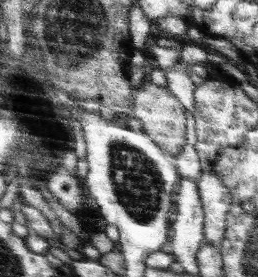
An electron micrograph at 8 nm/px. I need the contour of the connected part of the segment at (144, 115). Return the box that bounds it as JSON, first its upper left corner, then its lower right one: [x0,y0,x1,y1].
[132,81,185,154]

